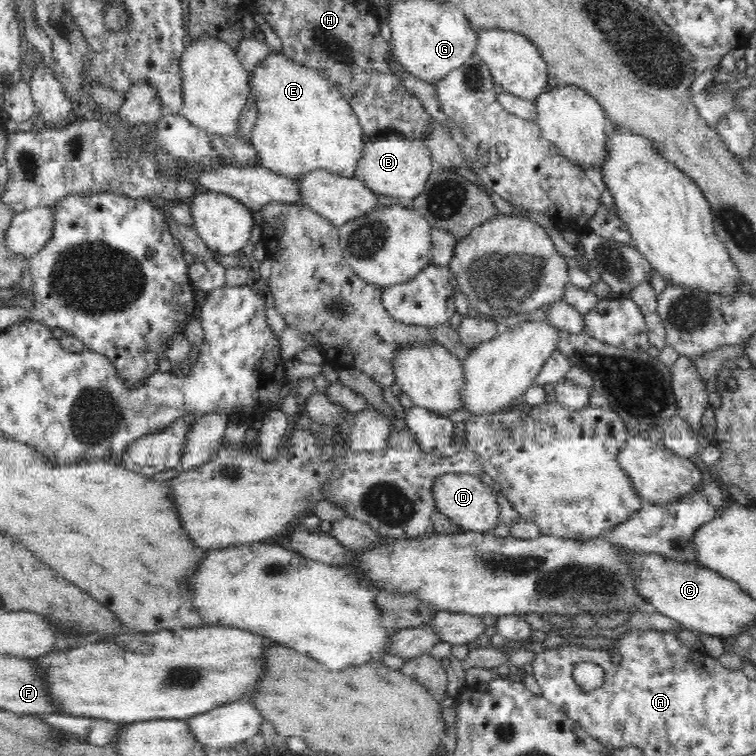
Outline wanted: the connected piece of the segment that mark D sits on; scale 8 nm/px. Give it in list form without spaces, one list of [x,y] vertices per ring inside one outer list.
[[[445,475],[435,484],[435,498],[438,511],[450,518],[463,532],[475,531],[489,533],[502,525],[500,504],[502,498],[494,494],[490,486],[486,486],[480,478],[471,475]]]

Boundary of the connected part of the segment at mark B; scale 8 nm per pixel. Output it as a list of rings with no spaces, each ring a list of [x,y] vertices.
[[[389,137],[378,141],[365,141],[365,154],[358,164],[354,177],[362,180],[376,194],[385,194],[397,199],[414,200],[426,188],[430,175],[436,168],[428,145],[421,140]]]

